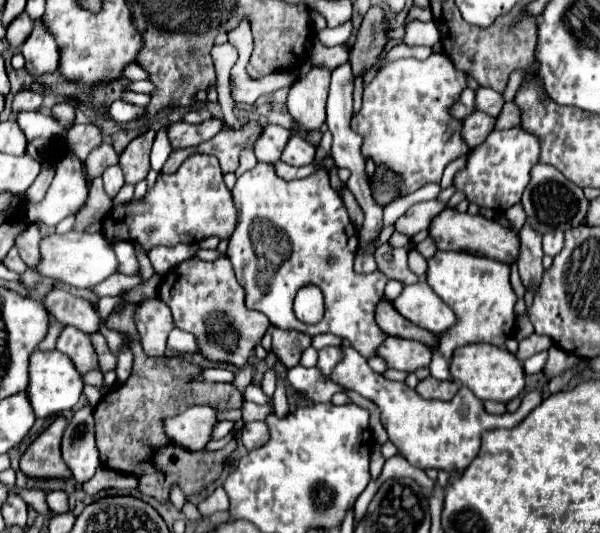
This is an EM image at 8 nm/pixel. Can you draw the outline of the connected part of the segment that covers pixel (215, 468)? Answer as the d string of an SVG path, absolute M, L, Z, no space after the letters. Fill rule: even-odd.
M136 334L130 336L130 350L134 354L134 366L132 366L132 374L130 378L116 390L110 390L100 404L94 410L94 420L96 420L96 444L98 444L98 454L100 454L100 462L104 468L108 470L116 470L122 474L130 474L138 480L136 490L156 498L160 504L168 502L170 498L170 488L176 484L180 486L180 490L184 492L184 496L194 496L200 494L208 484L216 482L224 470L226 458L230 456L230 452L234 450L234 442L230 442L230 446L226 446L220 452L206 452L206 450L184 450L178 448L164 432L164 418L182 414L186 408L190 406L210 406L218 412L222 410L232 410L232 408L240 408L242 406L242 396L240 392L232 386L232 384L218 384L218 382L190 382L190 376L198 374L202 368L192 366L180 358L150 358L144 354L140 340Z

